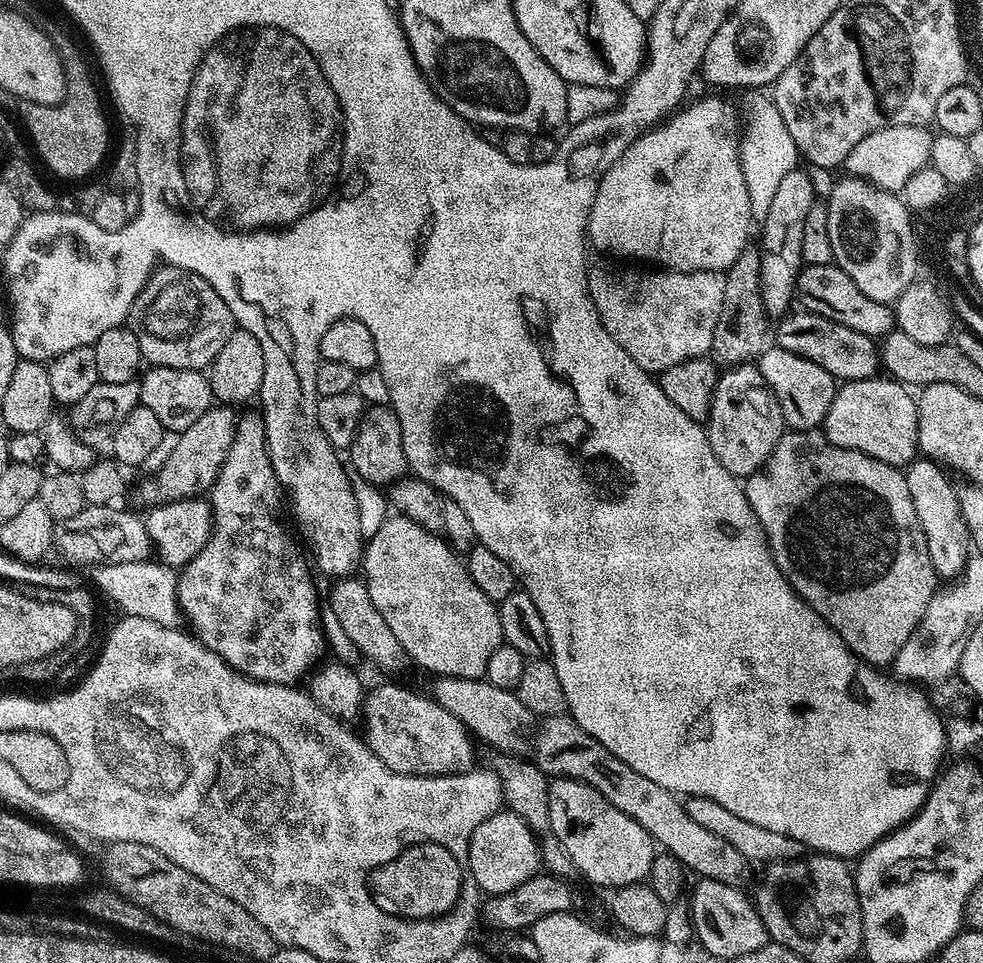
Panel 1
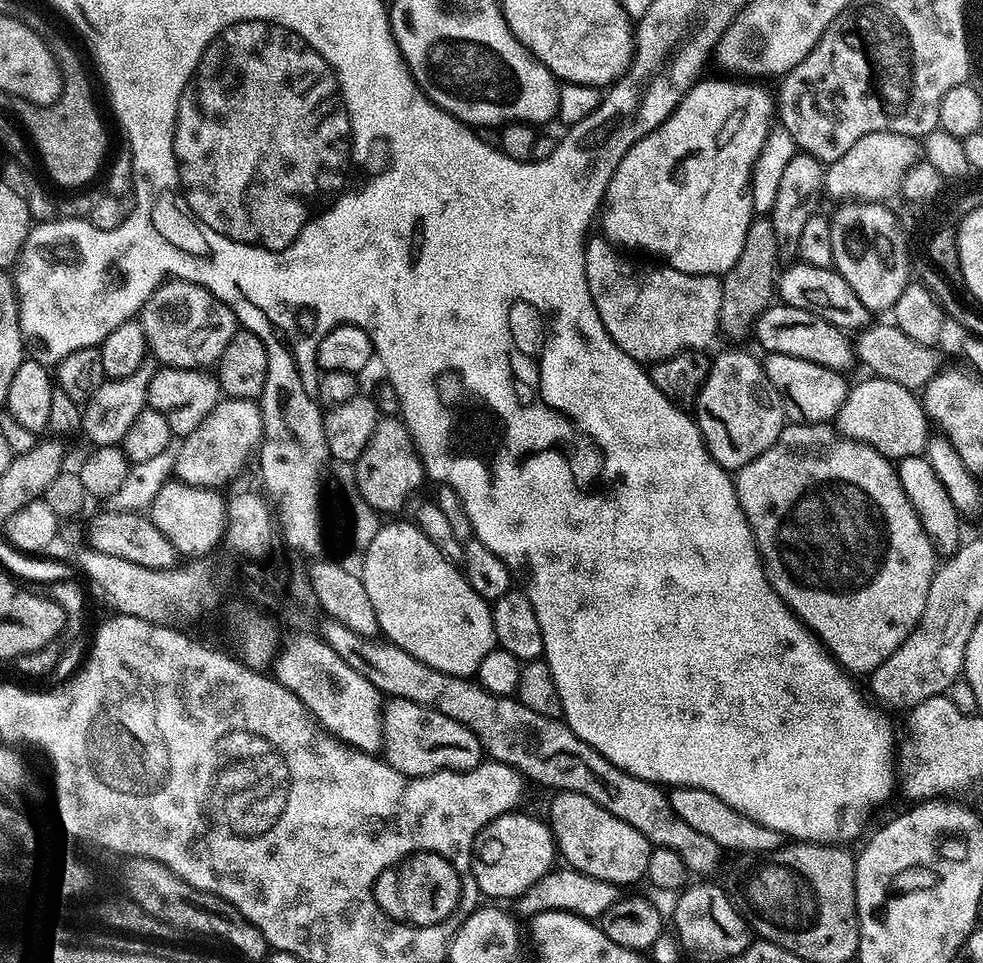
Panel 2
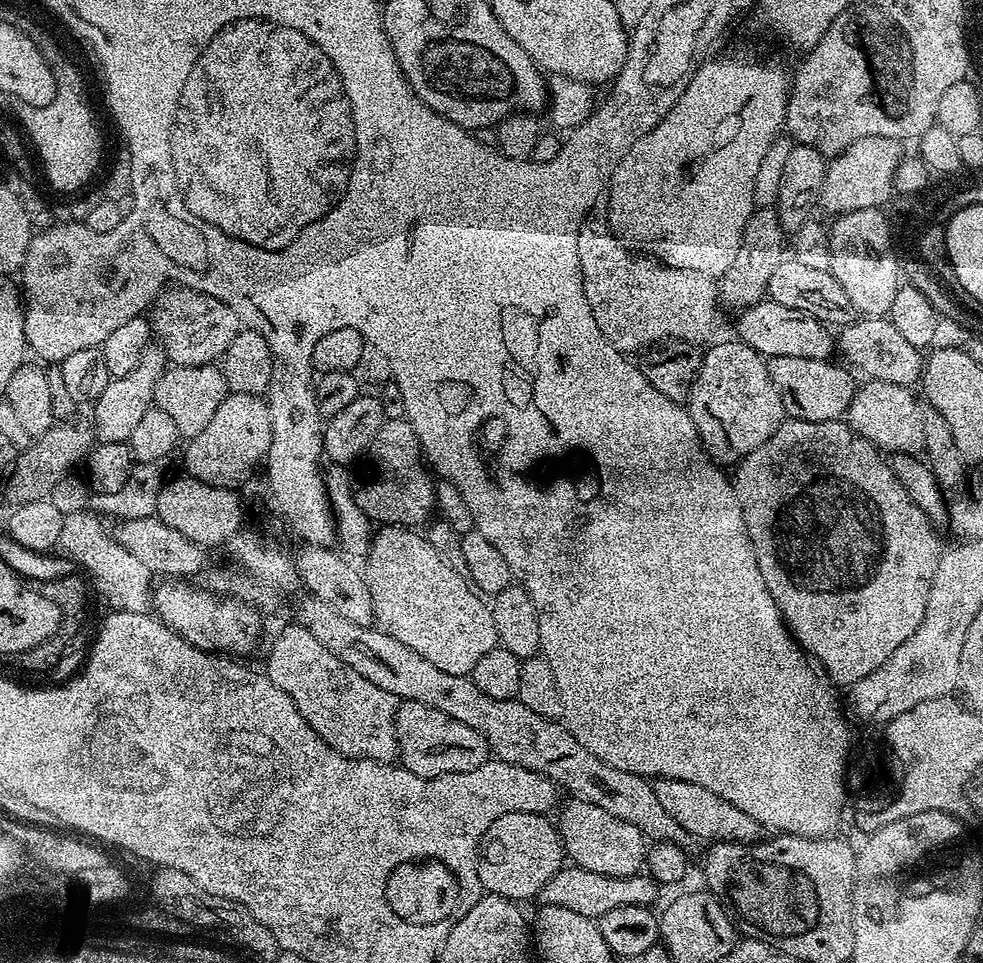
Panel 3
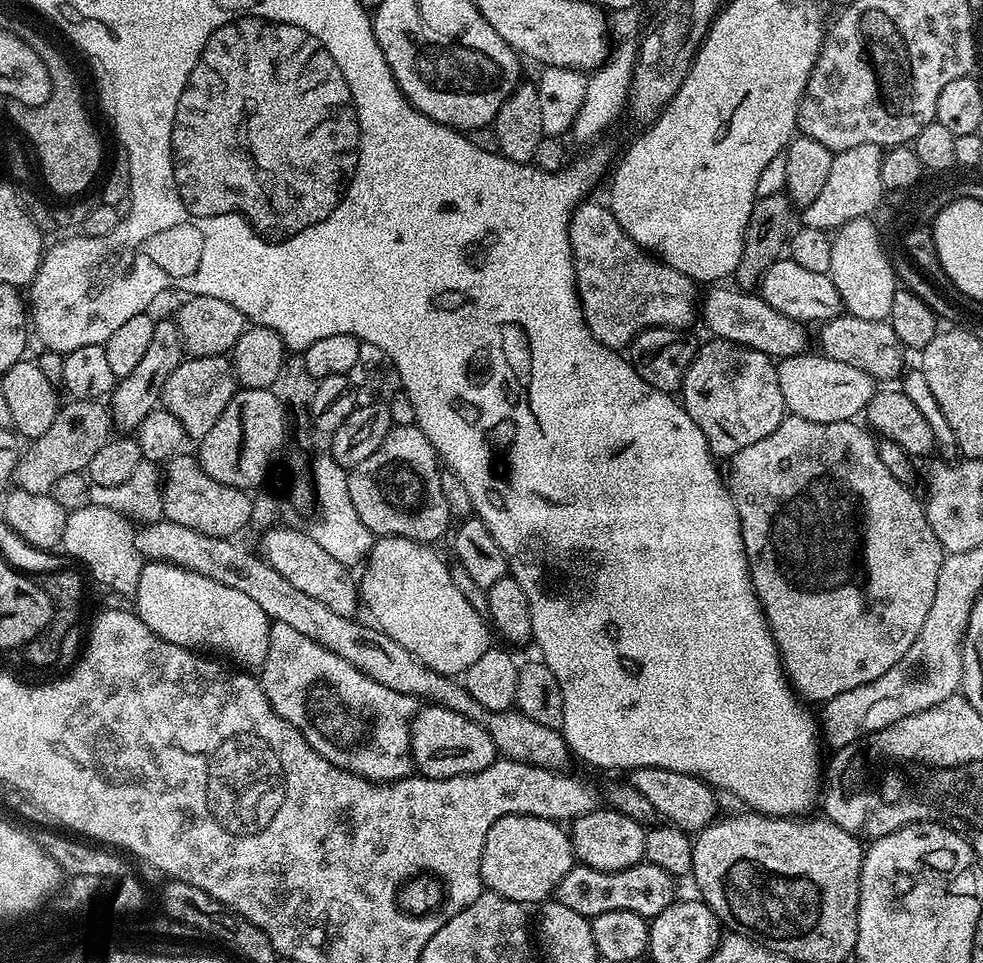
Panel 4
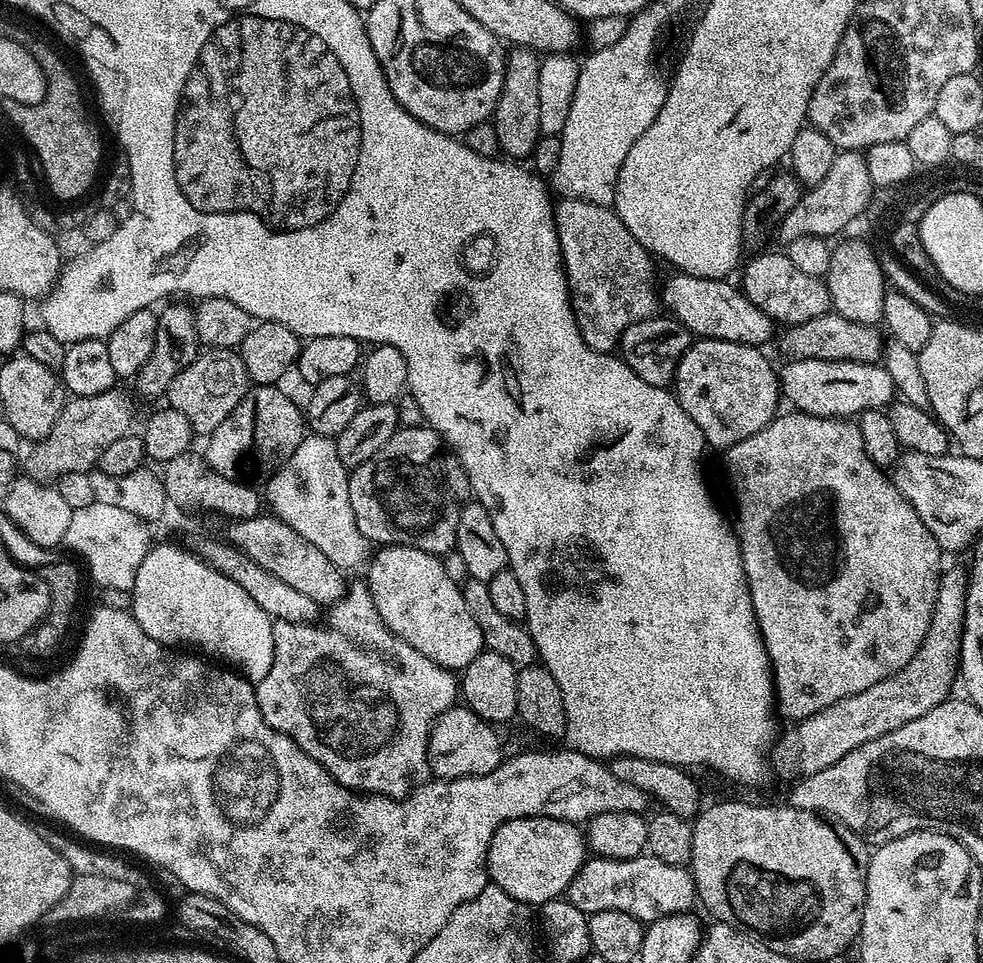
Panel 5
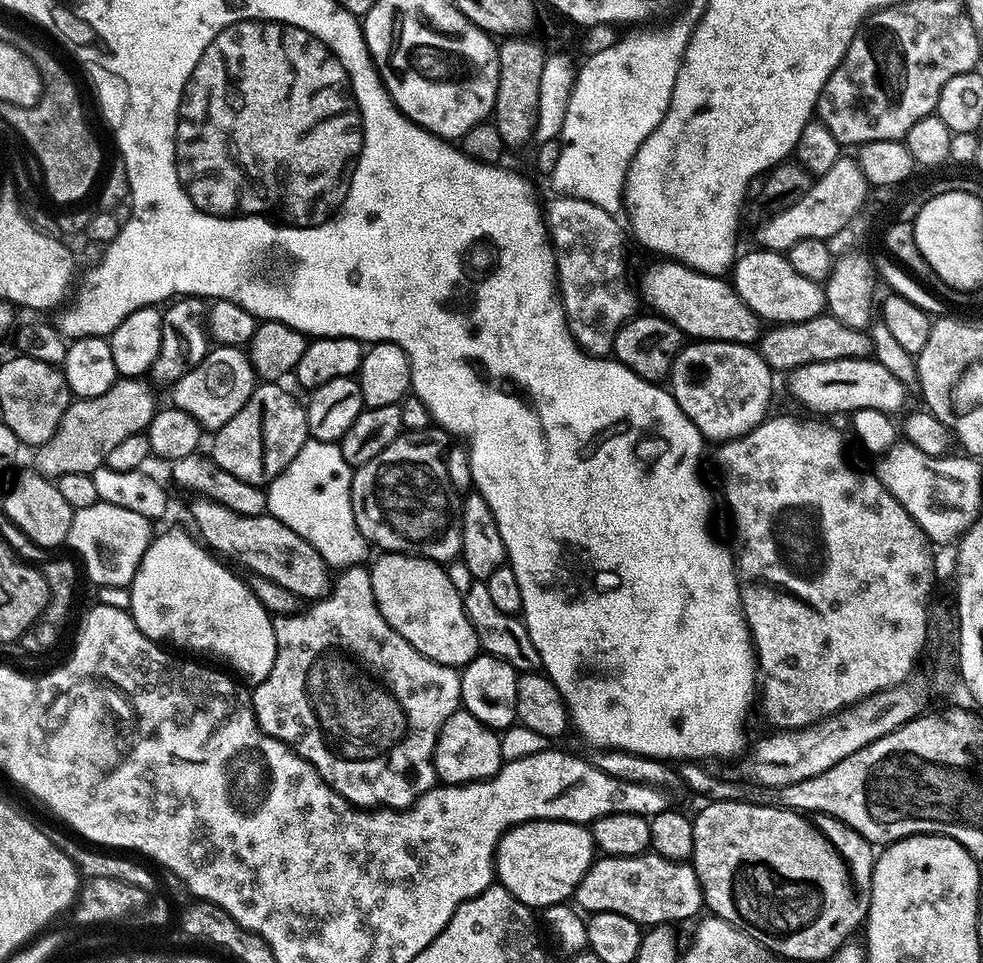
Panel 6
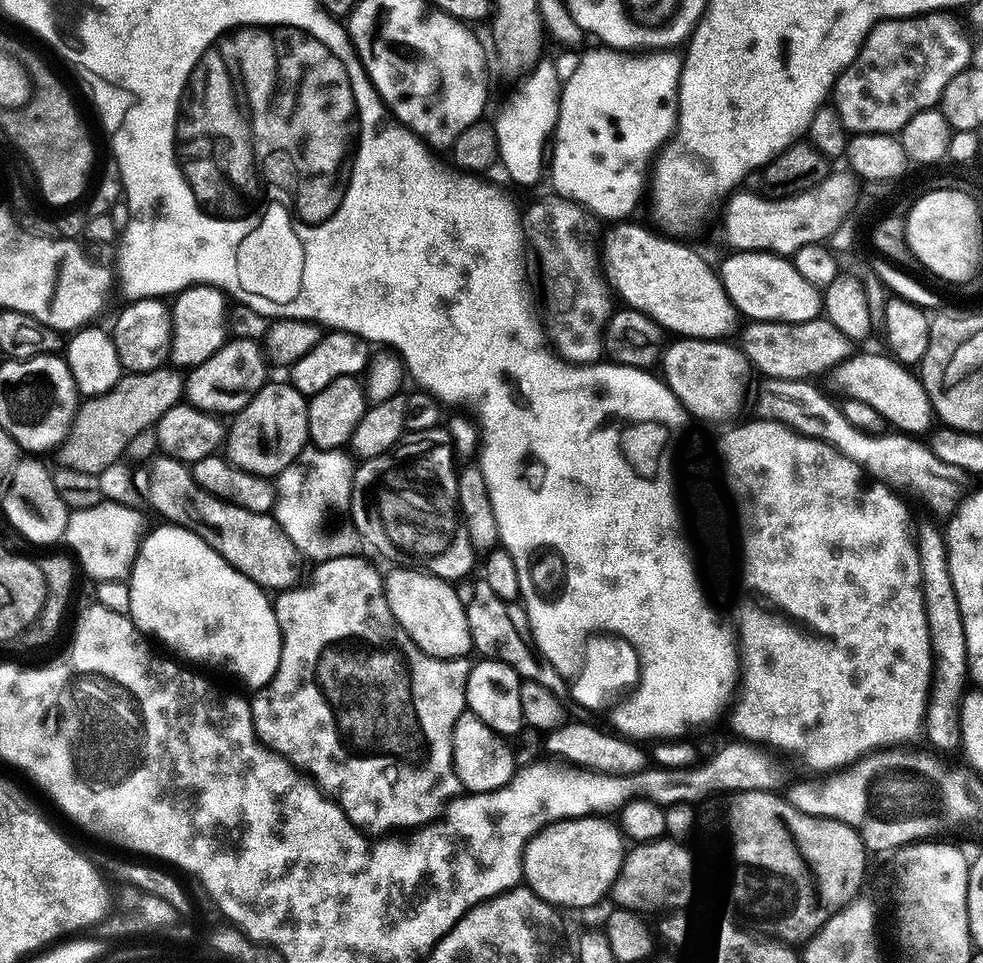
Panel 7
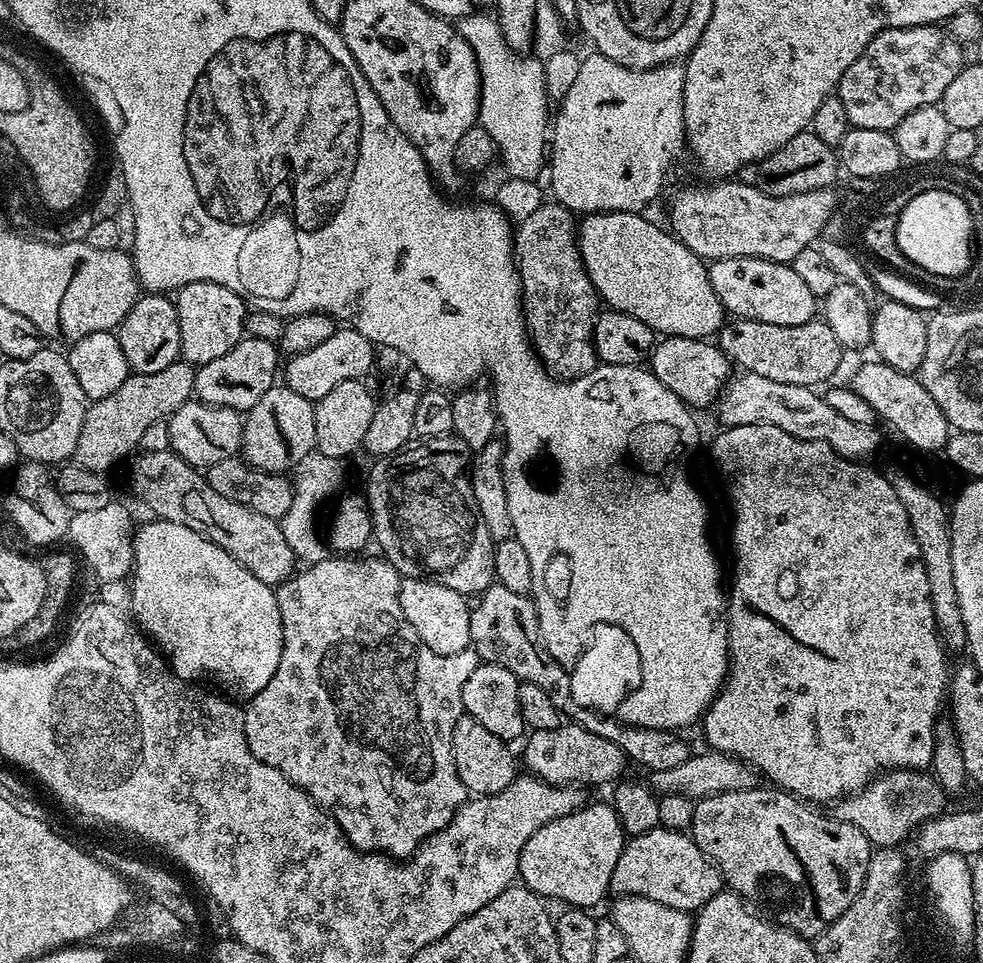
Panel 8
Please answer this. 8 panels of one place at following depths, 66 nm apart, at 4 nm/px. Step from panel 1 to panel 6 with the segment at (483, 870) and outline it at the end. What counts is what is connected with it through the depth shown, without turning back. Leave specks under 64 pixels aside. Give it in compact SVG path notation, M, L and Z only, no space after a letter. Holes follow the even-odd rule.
M528 820L525 824L514 825L501 836L496 847L494 876L499 887L505 888L510 894L517 896L529 908L543 910L552 904L571 901L575 897L576 887L582 882L593 859L592 834L585 825L572 824L569 820Z

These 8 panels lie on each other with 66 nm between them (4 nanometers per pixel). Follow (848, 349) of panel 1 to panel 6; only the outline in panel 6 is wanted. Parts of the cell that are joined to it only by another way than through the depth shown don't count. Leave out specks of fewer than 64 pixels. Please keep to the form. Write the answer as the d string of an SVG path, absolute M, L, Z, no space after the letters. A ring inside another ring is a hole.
M677 262L652 264L640 280L639 295L657 316L664 316L678 326L685 337L702 340L725 340L735 344L755 345L762 335L762 321L742 302L727 279L707 276Z

